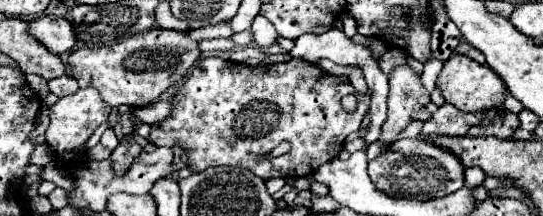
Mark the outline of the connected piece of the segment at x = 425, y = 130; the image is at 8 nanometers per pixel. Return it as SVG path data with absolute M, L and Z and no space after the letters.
M449 103L437 108L437 112L431 114L429 120L425 120L421 128L421 138L433 138L433 136L465 136L469 126L475 126L475 122L481 122L483 114L467 114L461 112Z

